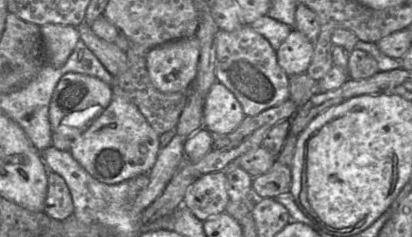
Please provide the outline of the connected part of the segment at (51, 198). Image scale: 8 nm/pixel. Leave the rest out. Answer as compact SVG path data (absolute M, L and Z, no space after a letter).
M49 171L43 212L52 219L65 220L73 216L73 211L72 197L65 180L57 173Z

